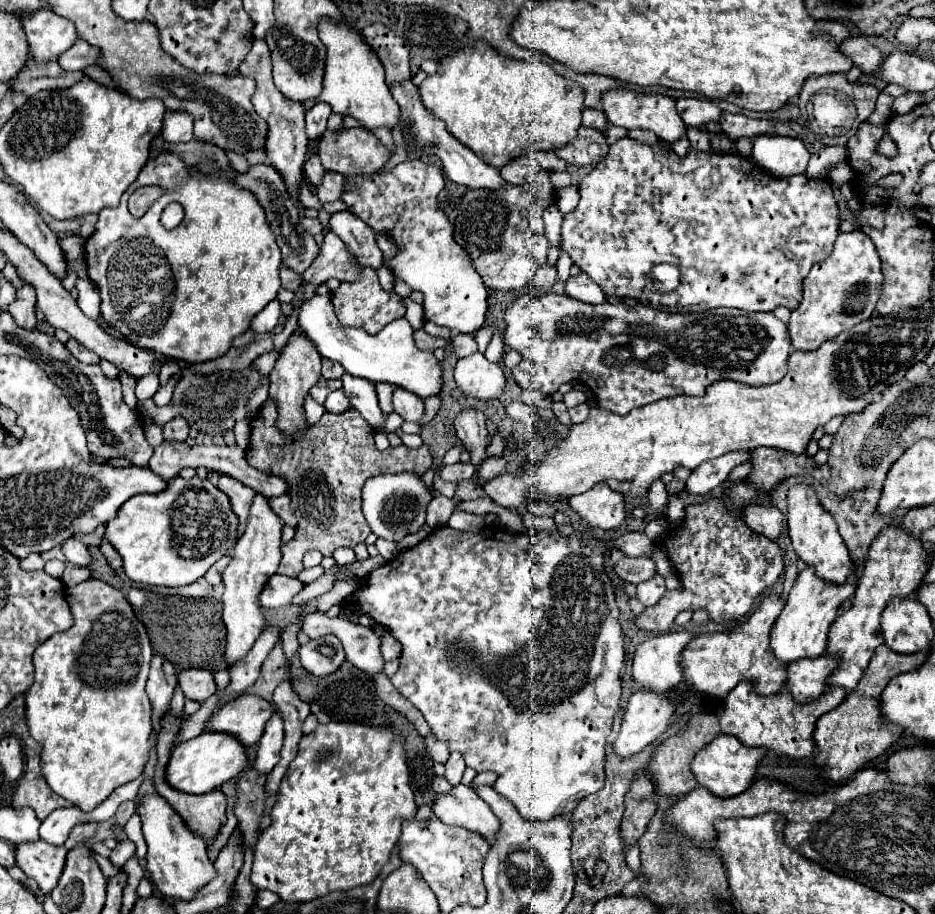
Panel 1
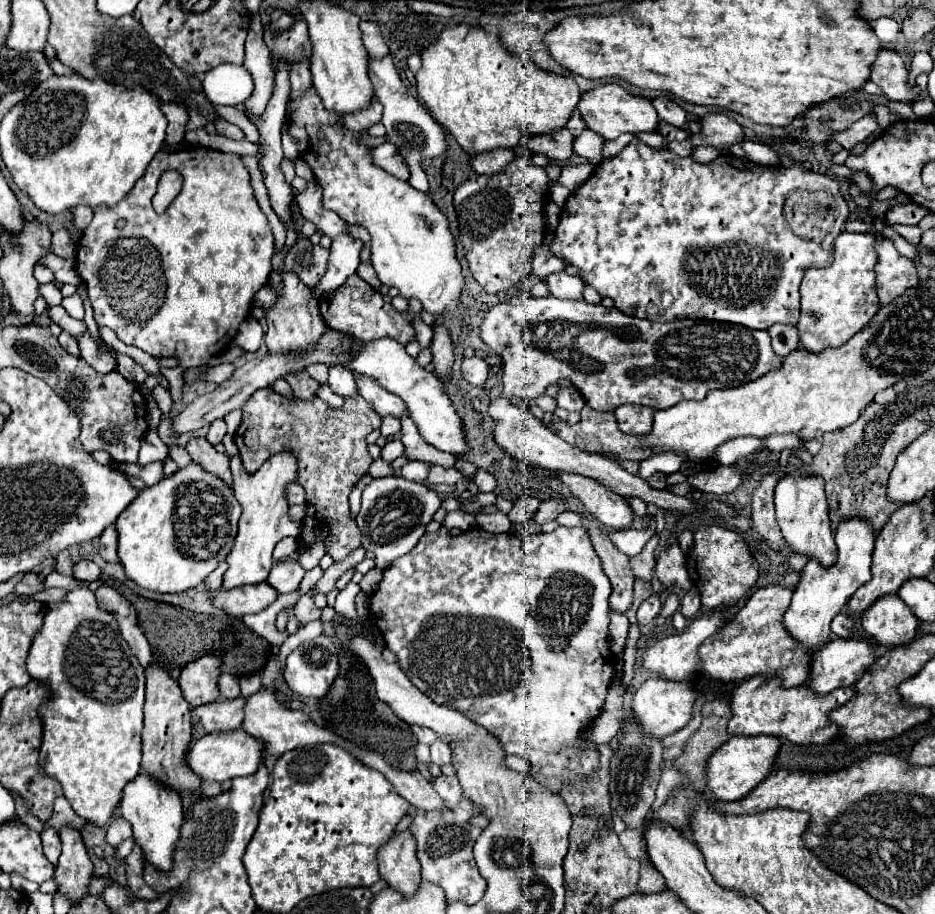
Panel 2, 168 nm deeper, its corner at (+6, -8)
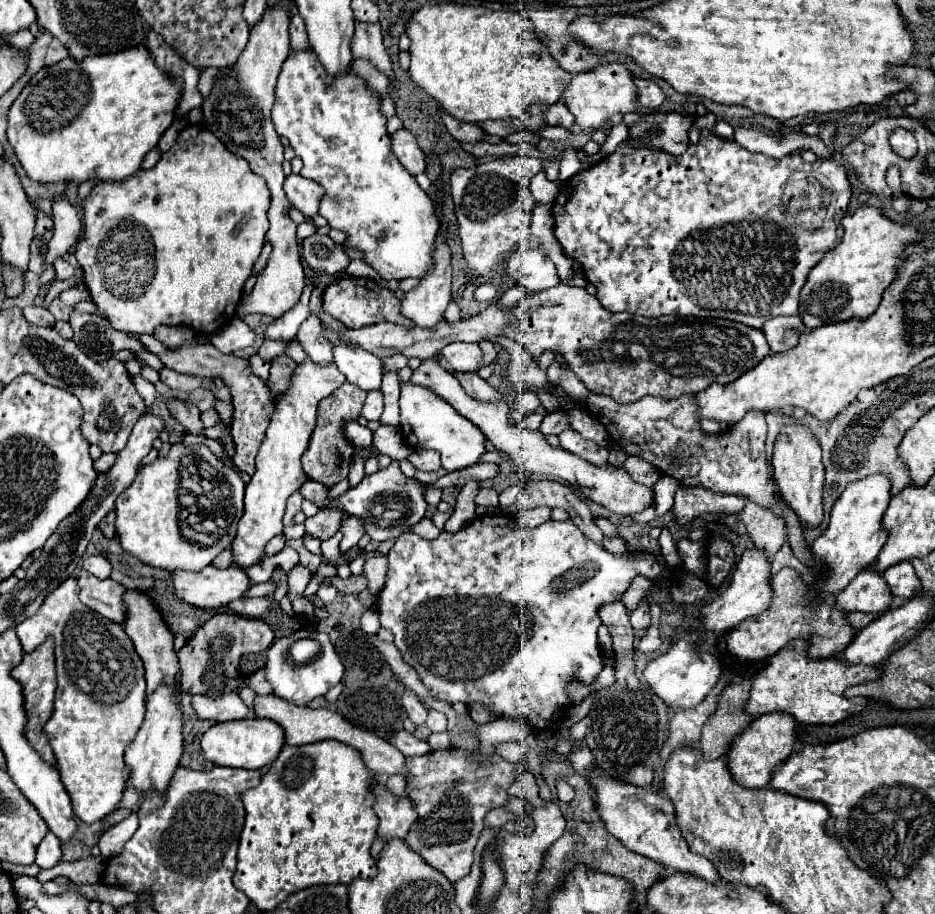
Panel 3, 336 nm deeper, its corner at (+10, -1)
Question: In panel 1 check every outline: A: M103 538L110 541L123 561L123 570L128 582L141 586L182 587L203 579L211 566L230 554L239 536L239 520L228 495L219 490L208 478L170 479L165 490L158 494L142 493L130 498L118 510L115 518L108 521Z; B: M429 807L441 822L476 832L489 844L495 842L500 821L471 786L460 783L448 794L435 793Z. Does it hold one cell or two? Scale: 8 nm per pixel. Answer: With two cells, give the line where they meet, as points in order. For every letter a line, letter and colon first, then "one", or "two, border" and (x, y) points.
A: one
B: one

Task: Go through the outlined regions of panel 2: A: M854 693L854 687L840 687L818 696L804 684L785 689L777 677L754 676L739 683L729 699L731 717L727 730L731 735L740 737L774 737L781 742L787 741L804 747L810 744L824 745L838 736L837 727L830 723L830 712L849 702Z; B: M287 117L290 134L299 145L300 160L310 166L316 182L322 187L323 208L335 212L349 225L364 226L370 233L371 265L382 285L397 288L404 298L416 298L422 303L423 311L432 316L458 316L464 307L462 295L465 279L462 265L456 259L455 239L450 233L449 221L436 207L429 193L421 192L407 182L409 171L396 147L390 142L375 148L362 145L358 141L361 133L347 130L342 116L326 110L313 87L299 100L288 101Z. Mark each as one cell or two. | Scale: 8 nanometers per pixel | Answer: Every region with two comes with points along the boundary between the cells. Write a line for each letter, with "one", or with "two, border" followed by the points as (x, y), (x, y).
A: one
B: two, border (371, 148), (369, 155), (376, 165), (399, 179), (406, 181)

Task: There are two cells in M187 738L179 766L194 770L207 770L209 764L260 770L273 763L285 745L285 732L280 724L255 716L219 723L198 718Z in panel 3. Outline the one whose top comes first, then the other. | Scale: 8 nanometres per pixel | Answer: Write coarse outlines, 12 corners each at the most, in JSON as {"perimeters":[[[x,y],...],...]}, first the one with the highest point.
{"perimeters":[[[271,719],[215,723],[202,734],[210,765],[260,770],[282,752]],[[199,718],[186,745],[179,766],[208,769],[202,752],[202,734],[215,721]]]}

